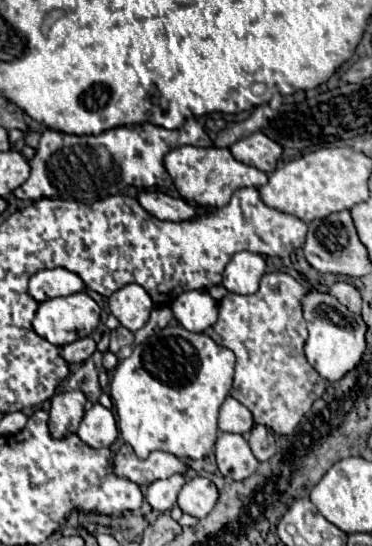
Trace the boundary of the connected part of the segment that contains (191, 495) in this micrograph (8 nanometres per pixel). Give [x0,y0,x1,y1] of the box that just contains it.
[177,477,219,519]

